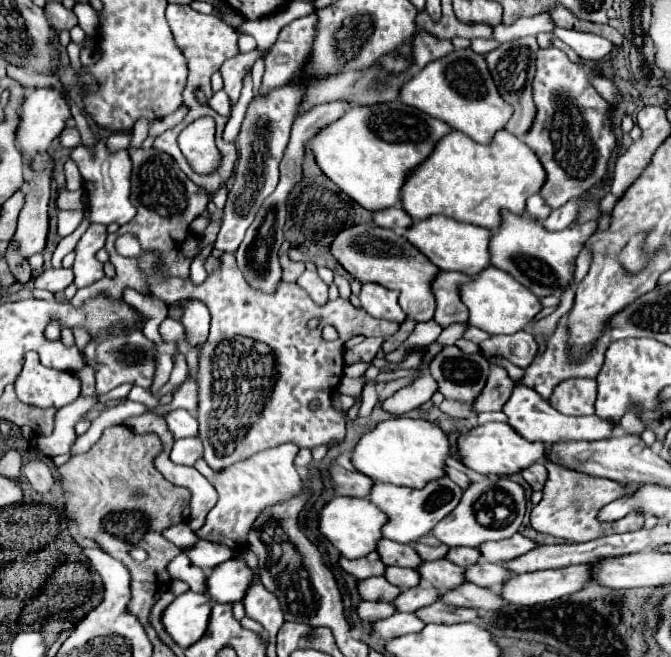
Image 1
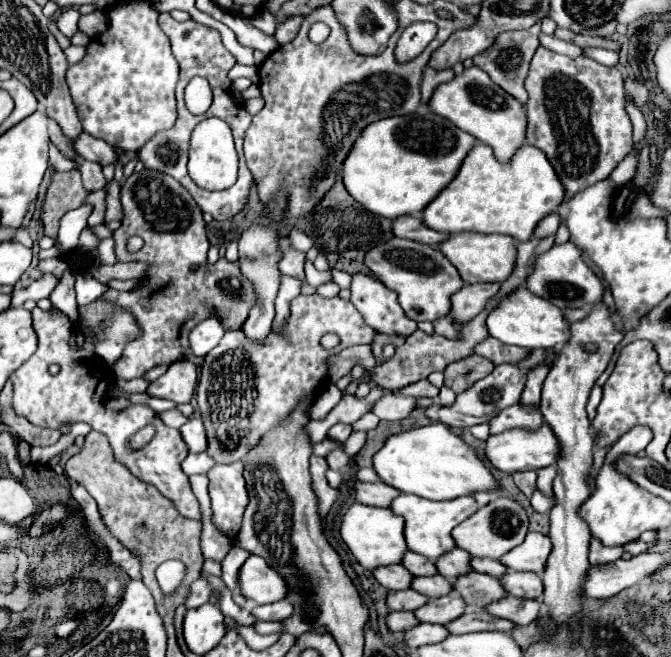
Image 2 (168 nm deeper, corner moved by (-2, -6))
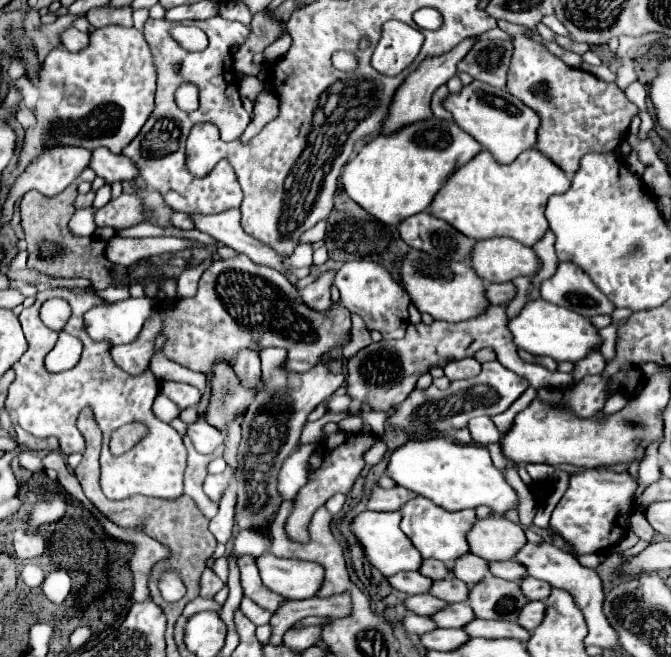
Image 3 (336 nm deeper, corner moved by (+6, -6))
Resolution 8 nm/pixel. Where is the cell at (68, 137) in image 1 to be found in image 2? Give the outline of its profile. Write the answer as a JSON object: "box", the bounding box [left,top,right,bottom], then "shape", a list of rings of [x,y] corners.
{"box":[76,132,118,166],"shape":[[[82,132],[80,138],[76,140],[76,150],[80,152],[80,156],[84,160],[98,162],[100,166],[118,162],[118,154],[116,154],[116,150],[108,142],[98,140],[98,138],[94,138],[94,136],[86,134],[86,132]]]}

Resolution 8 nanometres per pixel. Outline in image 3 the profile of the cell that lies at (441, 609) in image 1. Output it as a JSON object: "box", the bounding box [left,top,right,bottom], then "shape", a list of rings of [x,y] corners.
{"box":[462,618,530,640],"shape":[[[474,618],[462,628],[468,636],[480,636],[480,638],[518,638],[528,640],[530,634],[510,620],[480,620]]]}

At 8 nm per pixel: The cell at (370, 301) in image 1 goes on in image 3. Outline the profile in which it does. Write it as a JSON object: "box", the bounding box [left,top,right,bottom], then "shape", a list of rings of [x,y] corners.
{"box":[334,260,410,340],"shape":[[[368,260],[348,262],[336,272],[334,282],[340,290],[340,304],[346,306],[352,314],[362,316],[368,330],[378,330],[386,340],[396,340],[406,334],[410,300],[408,294],[400,288],[400,284],[390,276],[386,268]]]}

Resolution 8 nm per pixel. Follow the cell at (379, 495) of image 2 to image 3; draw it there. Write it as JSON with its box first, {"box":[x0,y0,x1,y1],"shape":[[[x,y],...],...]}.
{"box":[366,486,416,512],"shape":[[[376,486],[368,498],[368,504],[366,508],[368,510],[380,510],[380,512],[390,512],[390,510],[398,510],[400,504],[408,502],[410,498],[414,498],[416,494],[406,490],[406,488],[400,488],[400,486],[394,486],[394,488],[380,488]]]}

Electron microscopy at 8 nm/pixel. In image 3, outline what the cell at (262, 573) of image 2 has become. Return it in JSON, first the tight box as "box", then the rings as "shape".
{"box":[256,552,322,598],"shape":[[[272,552],[256,558],[262,584],[284,598],[312,598],[322,584],[322,568],[314,562],[286,560]]]}

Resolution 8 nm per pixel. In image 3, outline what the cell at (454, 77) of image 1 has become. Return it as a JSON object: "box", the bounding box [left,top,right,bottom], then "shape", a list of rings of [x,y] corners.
{"box":[442,80,540,164],"shape":[[[472,80],[470,84],[462,86],[458,94],[448,94],[442,106],[452,114],[454,122],[470,136],[474,136],[486,150],[490,150],[500,164],[514,162],[522,150],[532,148],[536,142],[536,128],[540,118],[506,90]]]}

